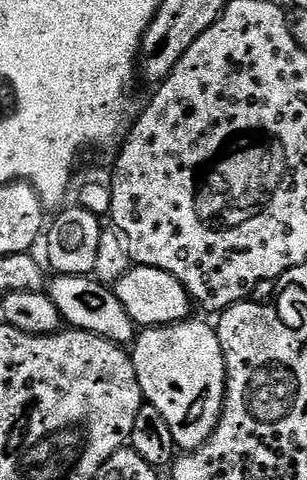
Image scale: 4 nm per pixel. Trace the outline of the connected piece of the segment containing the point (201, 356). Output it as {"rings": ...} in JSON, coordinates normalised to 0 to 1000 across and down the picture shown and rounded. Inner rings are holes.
{"rings":[[[635,665],[463,685],[423,727],[469,835],[511,846],[537,879],[550,879],[573,935],[599,944],[635,940],[687,910],[713,885],[726,831],[739,827],[739,756],[713,694],[691,677],[684,683]]]}

